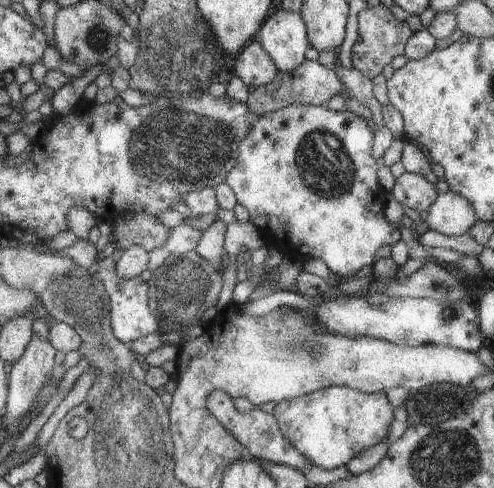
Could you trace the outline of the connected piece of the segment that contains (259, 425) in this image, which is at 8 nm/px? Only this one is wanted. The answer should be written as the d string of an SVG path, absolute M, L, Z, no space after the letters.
M213 390L208 395L208 398L206 398L206 408L247 449L248 456L258 460L270 461L274 464L286 465L300 472L302 468L307 467L308 464L310 465L310 462L307 462L306 458L302 457L300 452L284 438L284 434L279 431L276 417L272 413L266 413L260 408L256 408L242 414L234 407L234 398L228 396L222 390Z

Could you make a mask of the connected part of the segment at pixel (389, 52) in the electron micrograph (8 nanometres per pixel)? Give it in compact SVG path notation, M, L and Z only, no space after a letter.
M382 4L360 11L358 20L358 37L354 46L352 46L352 52L350 52L351 62L353 67L360 70L364 76L373 79L382 73L382 68L386 64L390 64L394 56L403 54L407 43L414 36L412 34L414 30L404 21L396 19L392 11Z

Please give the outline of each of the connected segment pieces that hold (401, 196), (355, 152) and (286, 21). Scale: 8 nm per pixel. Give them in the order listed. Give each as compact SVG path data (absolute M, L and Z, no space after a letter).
M406 171L400 177L395 178L395 184L391 189L392 196L408 208L414 208L418 212L429 210L439 194L434 185L426 178L416 173Z
M296 104L267 112L254 121L251 131L248 132L248 136L240 143L239 155L236 156L236 166L232 168L232 172L227 176L225 182L234 191L237 202L240 202L242 206L248 209L249 221L255 224L261 233L264 228L268 228L272 232L278 232L278 234L282 234L286 238L288 246L292 246L292 234L294 234L294 246L292 246L292 250L298 250L300 254L304 254L304 260L320 258L322 262L327 264L331 274L338 274L341 280L350 279L352 275L356 274L364 266L372 265L376 252L382 246L386 246L386 244L393 245L398 243L399 240L402 240L400 230L394 228L394 226L390 226L386 222L386 218L384 218L386 190L380 186L378 176L376 176L378 164L374 162L374 156L372 156L372 145L375 142L375 138L372 136L372 130L366 124L368 124L366 120L362 120L360 116L352 113L352 111L334 111L329 109L326 104Z
M280 9L271 17L268 17L267 22L264 23L264 26L258 32L257 41L268 52L268 56L272 58L274 66L280 72L290 72L290 70L298 68L304 62L304 52L308 50L306 26L304 26L302 16L284 9Z

